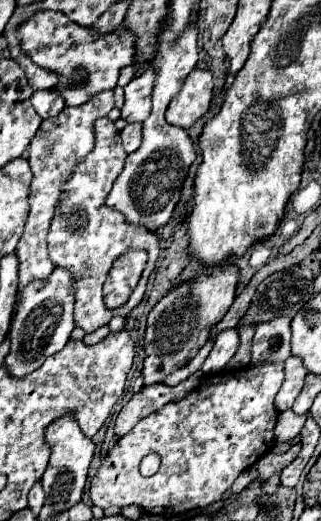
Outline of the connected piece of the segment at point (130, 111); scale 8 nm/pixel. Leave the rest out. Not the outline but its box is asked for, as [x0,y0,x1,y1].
[121,61,155,123]

